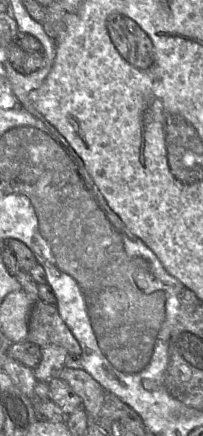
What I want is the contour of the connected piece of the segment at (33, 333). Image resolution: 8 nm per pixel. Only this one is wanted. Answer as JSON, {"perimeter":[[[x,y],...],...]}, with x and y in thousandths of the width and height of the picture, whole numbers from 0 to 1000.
{"perimeter":[[[172,690],[138,743],[133,780],[182,791],[281,791],[345,810],[399,812],[384,780],[300,729],[276,700]]]}

